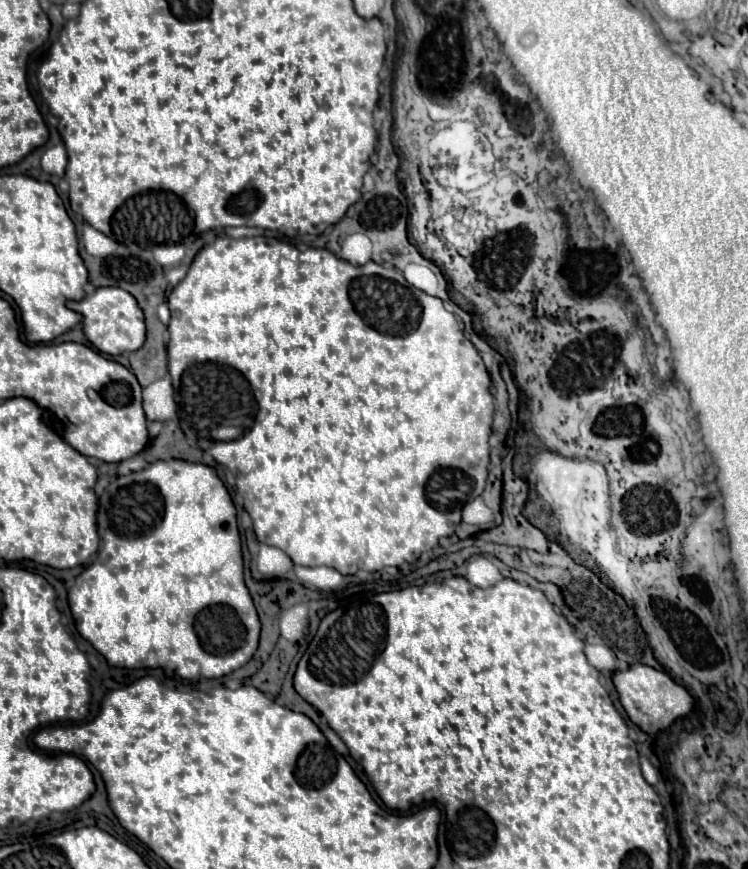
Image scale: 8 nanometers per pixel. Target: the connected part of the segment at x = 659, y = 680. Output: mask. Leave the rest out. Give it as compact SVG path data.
M632 664L626 670L616 670L612 674L612 682L618 690L620 704L624 706L628 718L650 734L668 728L676 718L686 716L694 706L694 700L684 686L676 684L664 670L656 670L646 664Z

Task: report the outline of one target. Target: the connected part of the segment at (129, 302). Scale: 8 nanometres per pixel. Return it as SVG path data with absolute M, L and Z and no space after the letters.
M96 288L92 294L84 296L80 302L68 302L70 310L82 314L82 330L88 342L92 342L100 352L118 356L122 352L134 352L144 344L146 328L144 316L132 294L122 288Z

